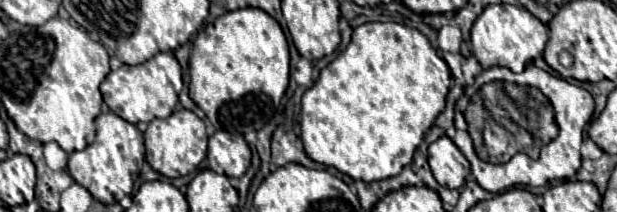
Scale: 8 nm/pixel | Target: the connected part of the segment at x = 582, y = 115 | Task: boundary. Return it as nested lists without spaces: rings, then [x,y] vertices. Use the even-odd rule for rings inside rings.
[[[527,65],[526,69],[522,73],[514,73],[510,69],[504,69],[504,67],[492,67],[484,73],[480,73],[476,77],[472,86],[467,87],[463,96],[455,104],[455,116],[454,125],[458,130],[467,130],[468,125],[465,121],[464,111],[470,103],[471,97],[484,85],[484,83],[490,83],[490,81],[512,81],[512,83],[518,83],[518,85],[530,85],[530,87],[538,87],[548,99],[550,103],[554,105],[554,111],[556,111],[556,123],[560,127],[560,133],[554,141],[550,141],[546,147],[542,147],[542,153],[540,153],[540,159],[530,159],[528,155],[514,155],[508,163],[504,165],[490,165],[490,163],[484,163],[476,157],[474,153],[474,147],[472,147],[472,141],[468,141],[468,145],[464,145],[462,153],[464,157],[470,161],[470,169],[472,175],[476,177],[478,185],[490,193],[500,193],[500,191],[506,191],[506,189],[512,189],[516,185],[528,185],[528,187],[544,187],[546,183],[550,181],[560,181],[560,179],[570,179],[572,175],[578,173],[578,169],[581,167],[581,154],[580,149],[583,143],[583,131],[584,125],[587,125],[592,119],[592,113],[594,113],[594,99],[592,95],[582,89],[582,87],[576,87],[568,81],[564,81],[562,77],[554,77],[542,69],[538,69],[536,65]]]

